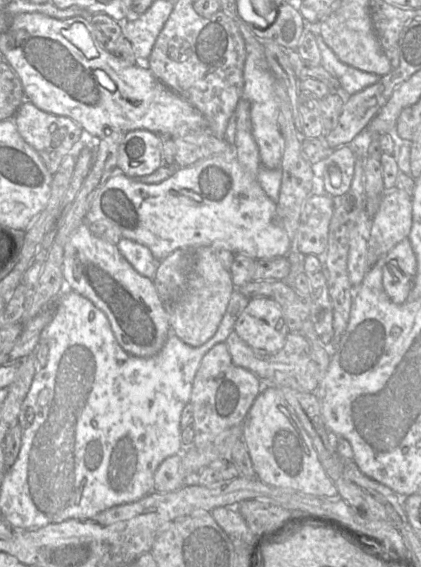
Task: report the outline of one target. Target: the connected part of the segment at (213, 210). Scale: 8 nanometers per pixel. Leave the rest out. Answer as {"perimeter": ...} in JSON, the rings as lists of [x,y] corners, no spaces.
{"perimeter":[[[220,154],[203,159],[194,165],[178,168],[166,180],[146,184],[115,169],[107,182],[97,191],[86,223],[110,223],[117,227],[122,238],[148,247],[153,256],[162,261],[176,250],[195,250],[211,246],[226,249],[235,255],[244,254],[254,260],[286,256],[291,247],[289,235],[277,214],[276,202],[264,192],[256,178],[242,167],[234,154]]]}

